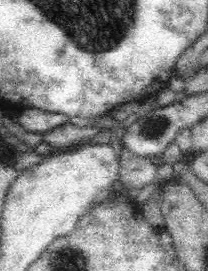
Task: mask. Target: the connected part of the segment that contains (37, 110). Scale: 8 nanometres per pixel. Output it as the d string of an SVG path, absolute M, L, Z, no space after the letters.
M29 107L16 113L18 122L25 131L31 133L47 133L53 131L65 123L69 123L71 116L69 114L61 113L57 110L47 110L40 107Z

